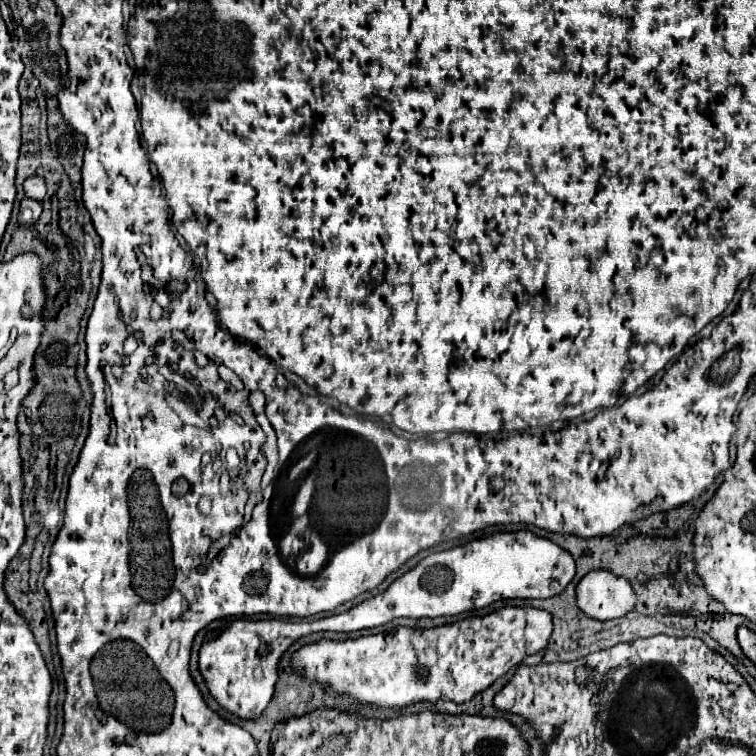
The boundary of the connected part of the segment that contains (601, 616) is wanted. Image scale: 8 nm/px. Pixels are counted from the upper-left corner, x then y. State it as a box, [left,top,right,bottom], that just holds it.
[577,569,637,621]

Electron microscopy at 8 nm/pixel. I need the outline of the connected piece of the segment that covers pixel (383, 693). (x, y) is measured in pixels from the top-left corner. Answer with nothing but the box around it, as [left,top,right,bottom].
[293,607,553,707]

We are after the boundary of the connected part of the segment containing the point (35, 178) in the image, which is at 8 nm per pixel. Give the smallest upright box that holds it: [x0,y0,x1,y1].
[23,173,45,201]

